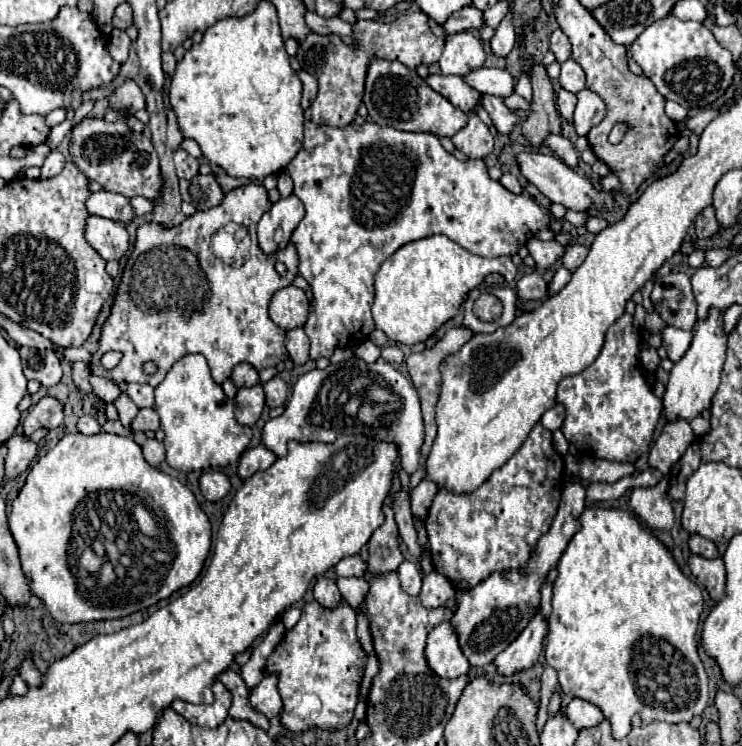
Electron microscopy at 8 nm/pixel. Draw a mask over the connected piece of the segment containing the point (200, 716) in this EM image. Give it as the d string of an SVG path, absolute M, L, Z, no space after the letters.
M222 682L212 684L212 694L214 694L214 704L190 704L184 700L174 700L172 708L192 724L216 728L228 716L228 710L232 704L232 694L228 692L228 688Z

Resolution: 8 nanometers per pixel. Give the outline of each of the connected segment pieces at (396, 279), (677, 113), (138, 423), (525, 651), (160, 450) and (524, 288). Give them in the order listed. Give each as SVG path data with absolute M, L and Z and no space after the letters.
M428 236L398 248L376 274L376 298L372 316L392 342L414 346L432 336L444 322L454 318L466 294L490 272L500 272L506 282L514 282L516 266L508 256L482 258L464 250L446 236Z
M666 102L666 114L672 118L672 120L682 120L682 118L686 118L686 114L688 114L688 110L686 108L682 108L680 104L676 104L676 102Z
M142 408L136 414L136 418L132 420L130 428L126 428L126 432L128 434L132 434L132 432L146 432L146 430L156 432L158 428L160 428L160 418L156 416L156 412L152 408Z
M540 608L534 616L530 616L528 626L520 632L520 636L504 650L500 656L496 656L494 664L504 676L512 676L518 670L530 668L536 664L544 636L548 634L548 620L540 614Z
M140 438L138 440L142 450L144 450L144 456L148 460L148 464L152 466L160 466L164 462L164 446L158 442L158 440L152 440L152 438Z
M538 272L526 274L516 282L516 294L522 302L536 302L546 298L548 292L548 284L544 282L544 278Z

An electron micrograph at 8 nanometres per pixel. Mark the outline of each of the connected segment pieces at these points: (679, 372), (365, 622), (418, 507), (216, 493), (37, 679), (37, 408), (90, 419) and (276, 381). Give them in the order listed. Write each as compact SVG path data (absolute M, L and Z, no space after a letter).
M712 310L706 320L698 320L694 328L694 340L680 362L674 364L670 370L670 380L666 384L666 392L662 398L662 410L666 422L686 420L700 416L704 410L710 408L710 402L720 386L720 374L726 356L726 332L722 328L722 312Z
M360 610L360 614L358 614L358 640L360 640L362 648L364 648L368 654L374 650L374 646L372 646L372 636L370 636L370 620L368 620L368 616L366 616L364 610Z
M424 478L424 480L412 490L410 502L412 502L412 514L414 514L416 518L420 518L420 520L426 518L428 508L430 508L430 504L432 504L432 500L434 500L434 496L436 496L438 490L440 490L440 486L438 486L436 482L428 480L428 478Z
M208 472L200 476L200 490L208 502L218 502L230 492L230 480L222 472Z
M32 660L22 662L22 666L20 666L20 676L28 682L28 686L42 686L42 674L40 674L38 668L32 664Z
M54 396L40 398L34 406L30 406L28 416L24 418L24 434L32 434L38 428L58 428L64 420L62 404Z
M90 414L80 416L80 420L78 420L78 432L82 432L82 434L98 434L100 430L102 430L102 428L100 428L100 424L96 422L94 416L90 416Z
M274 376L270 382L264 384L264 392L266 392L266 404L270 408L274 406L282 406L286 402L286 396L284 396L284 388L288 388L284 384L284 380L280 376Z

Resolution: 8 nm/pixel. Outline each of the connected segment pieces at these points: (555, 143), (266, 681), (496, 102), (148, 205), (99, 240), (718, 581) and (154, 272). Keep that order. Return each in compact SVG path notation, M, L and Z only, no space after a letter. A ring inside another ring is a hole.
M548 134L546 136L546 146L556 152L556 156L560 156L570 168L576 168L578 166L578 152L574 150L572 142L568 138L564 138L562 134Z
M266 674L262 678L262 682L250 690L248 700L250 700L250 706L256 712L264 714L268 720L276 718L282 710L282 698L280 698L280 692L278 692L278 686L276 686L276 676Z
M486 94L486 96L482 96L480 104L488 110L488 114L492 118L492 124L496 126L496 130L500 134L510 134L520 124L520 118L516 116L516 112L510 110L510 108L506 108L504 102L502 102L502 98Z
M142 196L130 198L130 206L132 206L132 210L134 210L136 216L142 216L142 214L146 214L146 212L152 210L152 202L146 200L146 198L142 198Z
M88 216L84 226L84 236L88 244L104 258L104 260L120 260L128 250L130 236L120 222Z
M692 556L688 560L688 566L692 576L708 590L710 598L718 602L724 596L724 588L726 588L726 570L722 558L708 560L704 556Z
M250 182L246 186L240 186L240 188L224 194L224 198L218 206L208 208L208 210L200 210L174 228L164 228L158 222L140 224L136 230L134 250L128 256L128 262L126 262L122 276L120 276L120 284L114 294L114 304L110 308L110 316L106 318L106 322L102 326L98 352L94 352L92 360L90 360L92 374L104 376L116 384L138 382L138 384L156 386L156 384L160 384L160 380L164 380L168 368L172 368L172 364L180 356L202 354L208 360L208 366L212 370L212 378L218 384L222 384L224 380L230 378L232 368L240 362L250 362L256 370L264 370L264 368L276 366L282 360L288 360L288 352L284 348L284 334L286 332L280 326L276 326L272 322L272 318L268 316L268 304L270 304L270 298L274 296L274 292L292 284L292 280L296 278L296 248L292 248L292 244L288 244L286 248L282 248L280 252L276 252L272 256L266 256L258 248L256 224L262 218L262 214L268 212L268 208L272 208L272 202L266 196L266 188ZM228 222L236 222L236 224L246 226L246 230L252 238L250 258L240 268L232 268L232 266L224 264L222 260L218 260L212 254L212 248L210 248L212 234L218 232ZM276 262L282 262L286 266L284 276L280 276L276 272ZM108 350L122 352L122 360L110 372L106 372L100 364L100 356ZM146 362L156 364L156 368L158 368L156 374L146 374L142 370L142 366Z

